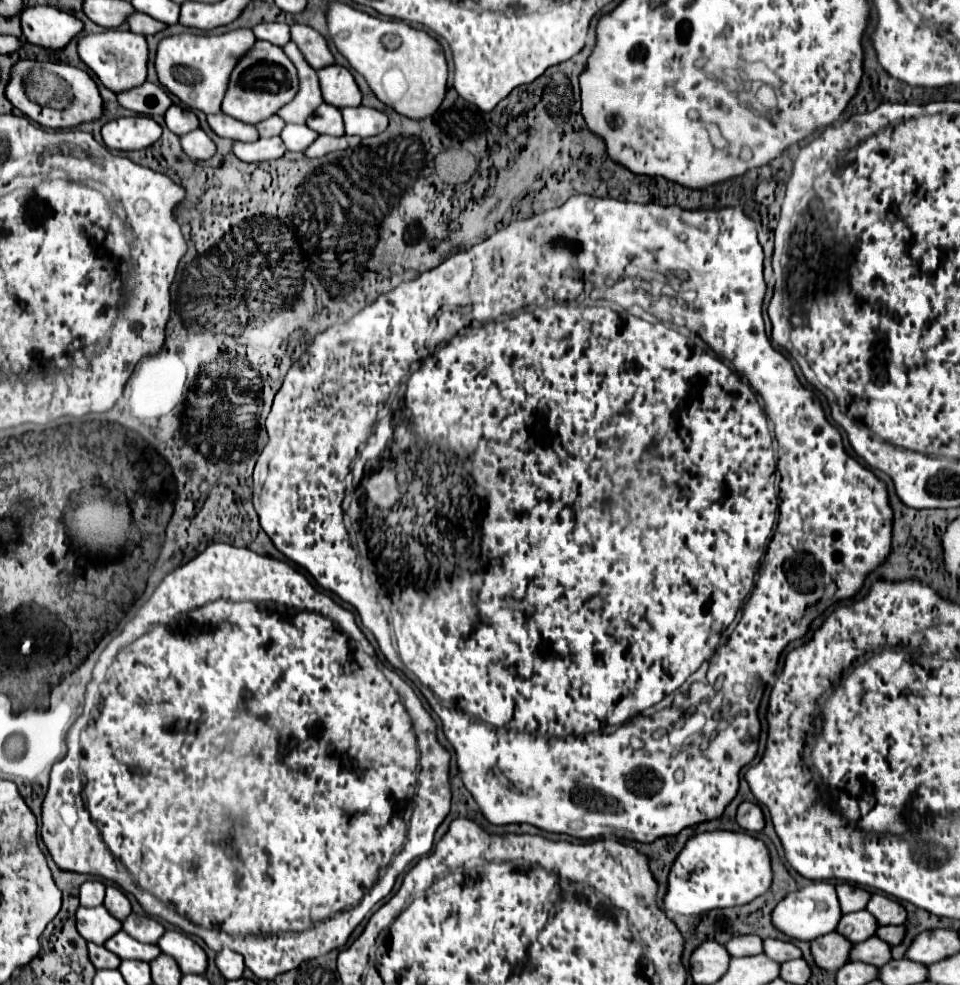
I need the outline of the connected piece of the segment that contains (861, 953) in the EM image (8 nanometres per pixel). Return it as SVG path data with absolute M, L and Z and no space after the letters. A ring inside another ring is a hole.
M872 936L866 942L860 942L854 946L854 950L850 952L850 960L860 960L880 968L892 960L892 954L890 954L890 946L884 940L880 940L878 936Z

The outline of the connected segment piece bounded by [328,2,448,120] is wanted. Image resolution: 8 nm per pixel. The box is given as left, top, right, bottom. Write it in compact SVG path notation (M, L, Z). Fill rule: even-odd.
M334 2L328 8L328 28L336 48L348 58L352 68L366 78L368 86L380 102L412 120L424 120L440 108L446 96L448 64L440 42L430 34L416 30L400 20L372 18L366 12L344 6L340 2ZM386 34L400 36L402 44L394 50L386 48L382 44L382 38Z

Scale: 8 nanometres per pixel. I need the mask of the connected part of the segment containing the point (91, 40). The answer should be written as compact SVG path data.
M104 30L102 34L84 36L78 42L78 54L84 64L100 78L100 82L114 94L142 86L148 76L148 44L144 36L126 30Z

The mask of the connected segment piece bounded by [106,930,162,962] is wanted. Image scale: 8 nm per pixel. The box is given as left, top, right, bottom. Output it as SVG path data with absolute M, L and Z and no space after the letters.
M120 930L118 934L114 934L114 938L110 938L106 942L106 948L110 952L114 952L120 960L142 960L142 962L152 962L154 958L158 958L162 952L158 946L150 946L150 944L142 944L134 938L130 938L130 934L126 934L124 930Z

